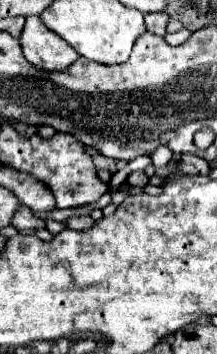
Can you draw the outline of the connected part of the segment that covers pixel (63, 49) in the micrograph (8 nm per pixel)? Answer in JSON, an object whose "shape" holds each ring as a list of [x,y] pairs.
{"shape":[[[27,17],[19,41],[25,59],[43,71],[61,71],[79,59],[79,53],[47,29],[39,17]]]}

